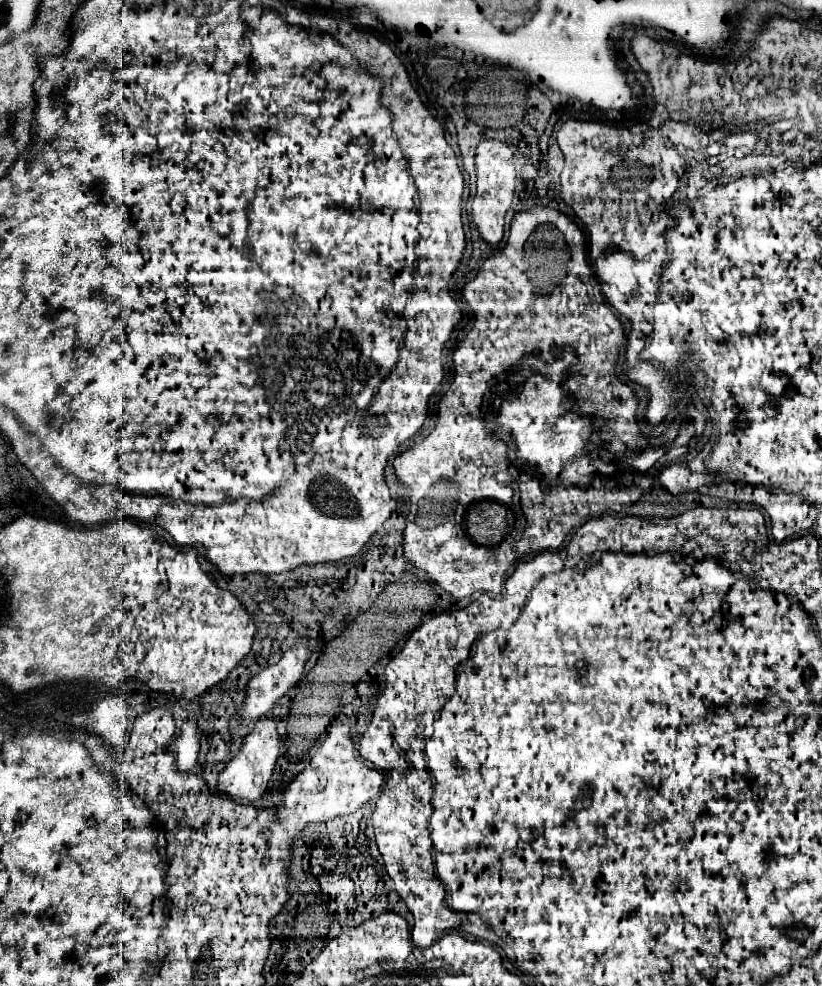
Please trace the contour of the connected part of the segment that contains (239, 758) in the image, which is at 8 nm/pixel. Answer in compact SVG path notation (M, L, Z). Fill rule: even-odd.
M261 717L255 723L255 729L245 737L243 747L239 751L239 755L235 755L229 765L219 773L219 781L217 781L217 789L233 799L241 799L241 801L257 801L265 789L267 783L273 775L273 769L277 765L277 759L281 757L281 735L277 731L277 719L275 717Z

